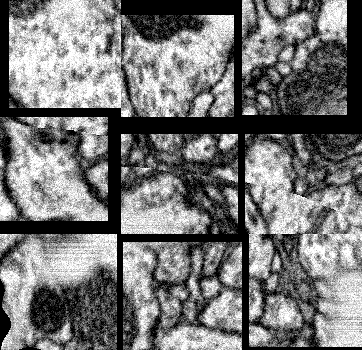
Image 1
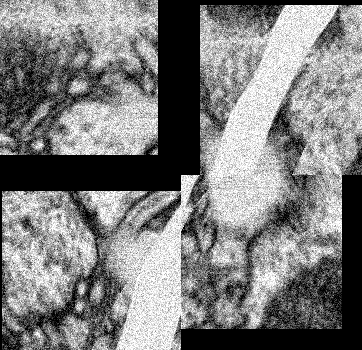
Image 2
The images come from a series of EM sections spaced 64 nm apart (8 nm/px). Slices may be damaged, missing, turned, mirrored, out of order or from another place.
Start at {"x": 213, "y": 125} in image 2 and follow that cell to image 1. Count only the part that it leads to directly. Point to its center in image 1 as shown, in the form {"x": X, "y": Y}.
{"x": 202, "y": 149}

